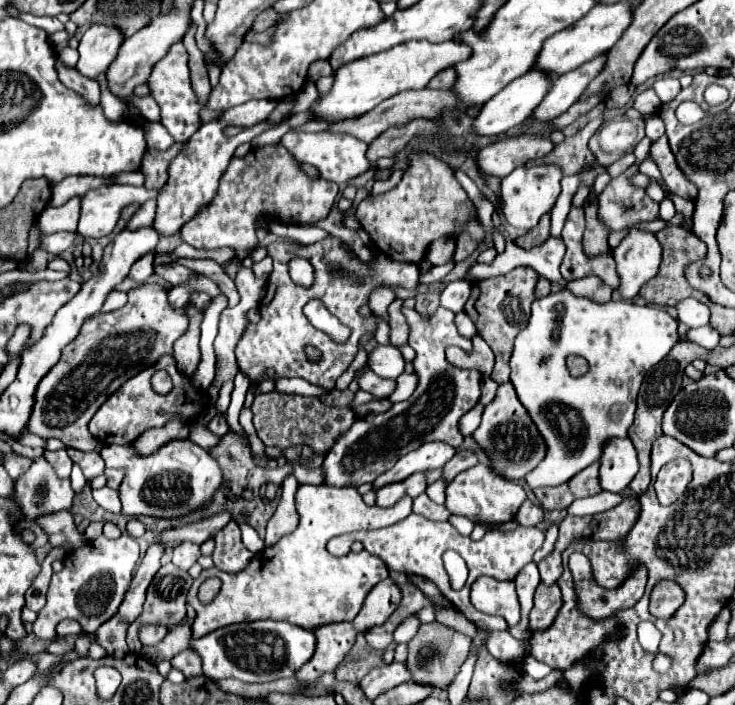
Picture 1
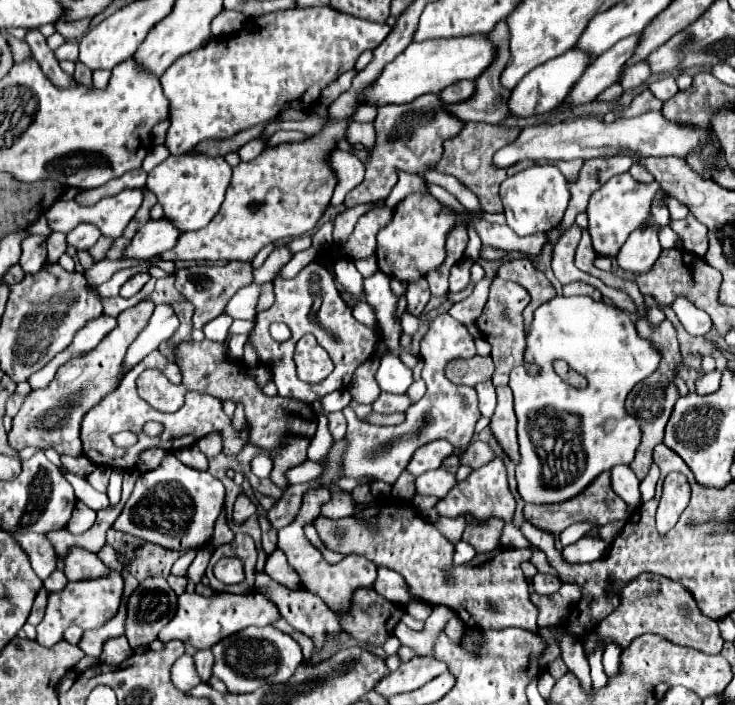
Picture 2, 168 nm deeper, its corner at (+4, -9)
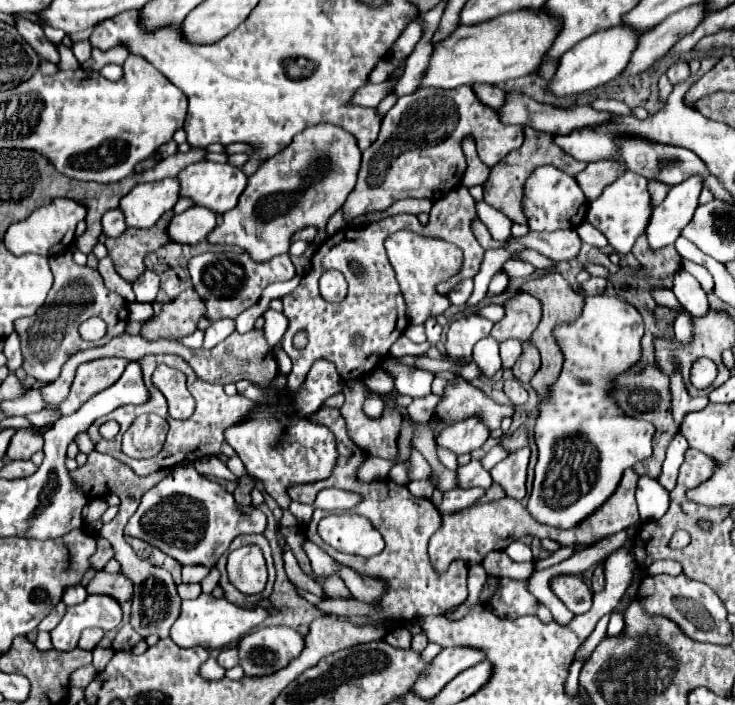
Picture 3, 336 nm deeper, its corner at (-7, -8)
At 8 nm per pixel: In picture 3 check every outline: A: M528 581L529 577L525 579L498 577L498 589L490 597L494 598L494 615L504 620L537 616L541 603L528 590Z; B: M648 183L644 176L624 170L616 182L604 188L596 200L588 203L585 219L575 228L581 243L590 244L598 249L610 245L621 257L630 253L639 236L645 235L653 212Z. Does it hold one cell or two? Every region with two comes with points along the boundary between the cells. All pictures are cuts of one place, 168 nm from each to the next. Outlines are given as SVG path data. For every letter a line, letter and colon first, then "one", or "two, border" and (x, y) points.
A: one
B: two, border (585, 218), (602, 234), (609, 244)

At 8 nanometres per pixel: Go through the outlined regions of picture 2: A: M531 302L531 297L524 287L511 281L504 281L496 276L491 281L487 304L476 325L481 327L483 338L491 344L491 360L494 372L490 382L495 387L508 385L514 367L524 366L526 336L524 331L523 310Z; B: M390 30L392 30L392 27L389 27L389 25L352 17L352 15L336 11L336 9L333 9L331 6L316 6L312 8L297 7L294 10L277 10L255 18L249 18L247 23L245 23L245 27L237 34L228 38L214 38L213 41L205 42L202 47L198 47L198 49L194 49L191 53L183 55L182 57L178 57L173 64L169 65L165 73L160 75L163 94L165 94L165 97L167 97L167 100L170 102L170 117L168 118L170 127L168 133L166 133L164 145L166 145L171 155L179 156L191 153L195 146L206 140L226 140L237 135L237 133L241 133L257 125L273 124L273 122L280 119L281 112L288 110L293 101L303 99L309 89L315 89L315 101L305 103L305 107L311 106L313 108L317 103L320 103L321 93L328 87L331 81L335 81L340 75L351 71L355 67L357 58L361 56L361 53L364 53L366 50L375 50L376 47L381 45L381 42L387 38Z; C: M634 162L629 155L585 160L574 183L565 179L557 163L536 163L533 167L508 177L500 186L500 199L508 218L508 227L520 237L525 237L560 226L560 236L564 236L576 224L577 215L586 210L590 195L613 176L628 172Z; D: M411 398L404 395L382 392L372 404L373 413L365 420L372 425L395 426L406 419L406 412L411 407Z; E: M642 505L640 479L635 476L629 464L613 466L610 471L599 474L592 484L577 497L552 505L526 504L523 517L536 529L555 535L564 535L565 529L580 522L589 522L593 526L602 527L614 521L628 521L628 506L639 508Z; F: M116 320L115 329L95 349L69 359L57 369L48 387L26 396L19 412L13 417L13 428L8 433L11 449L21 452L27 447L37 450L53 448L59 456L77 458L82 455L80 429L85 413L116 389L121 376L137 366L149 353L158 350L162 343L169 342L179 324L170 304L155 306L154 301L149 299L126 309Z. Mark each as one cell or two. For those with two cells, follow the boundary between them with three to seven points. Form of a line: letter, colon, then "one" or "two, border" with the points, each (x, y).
A: one
B: one
C: two, border (570, 183), (569, 202), (564, 210), (560, 225)
D: two, border (373, 413), (389, 413), (405, 414)
E: two, border (610, 471), (609, 483), (612, 490), (628, 505)
F: two, border (155, 306), (148, 318), (147, 324), (125, 351), (121, 362), (121, 372), (123, 374)

